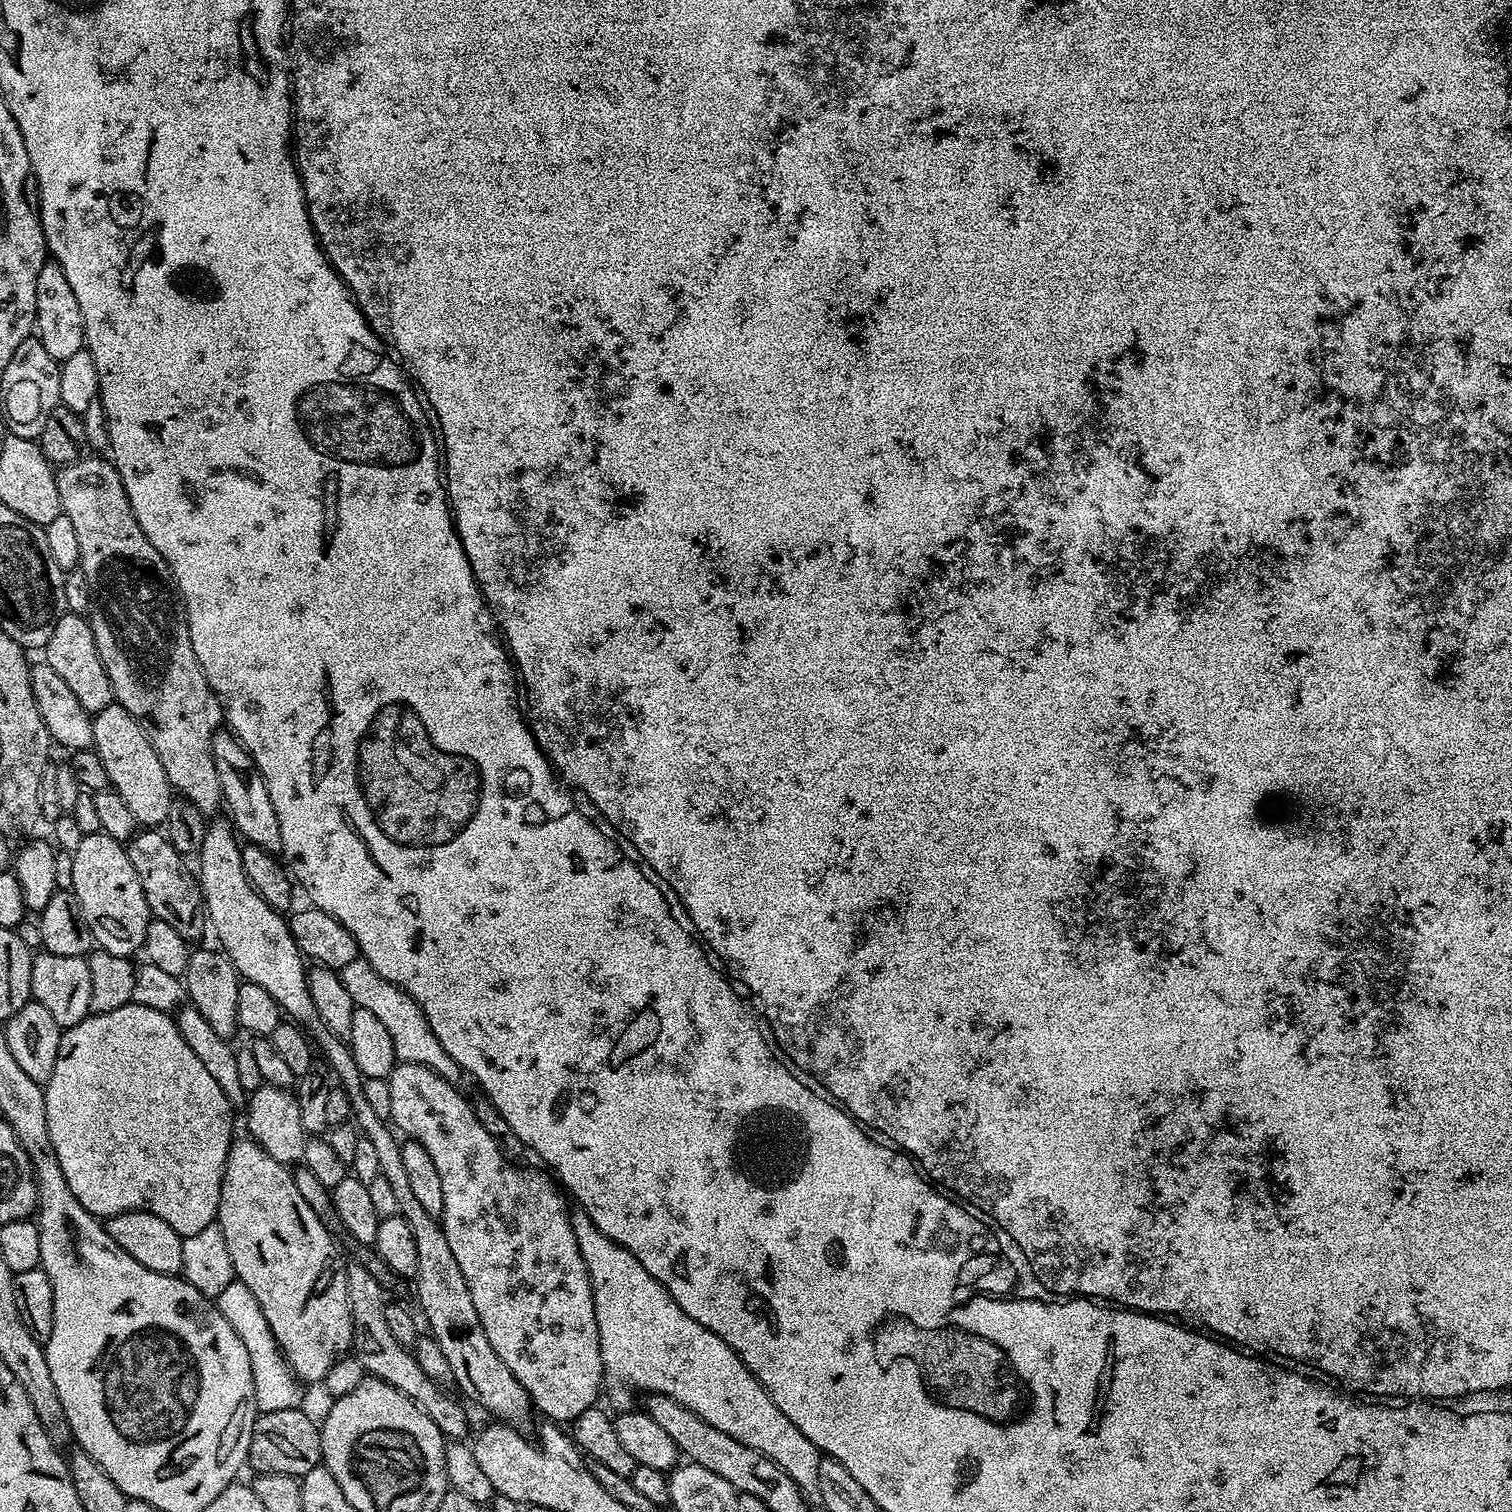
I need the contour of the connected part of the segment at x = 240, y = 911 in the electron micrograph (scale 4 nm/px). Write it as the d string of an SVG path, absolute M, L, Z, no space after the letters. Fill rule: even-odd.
M227 819L211 821L196 858L209 925L211 929L213 926L221 949L231 958L236 971L247 983L261 985L278 1002L281 1011L289 1019L306 1026L309 1024L309 1033L323 1054L323 1061L350 1099L352 1120L360 1129L363 1139L375 1147L380 1175L386 1178L386 1182L390 1182L398 1202L398 1214L408 1221L410 1234L414 1234L414 1247L418 1250L418 1270L414 1277L416 1300L428 1319L431 1339L438 1342L446 1362L450 1362L450 1370L454 1370L455 1387L461 1388L474 1403L481 1404L497 1421L509 1426L524 1426L520 1424L526 1423L528 1415L534 1412L532 1400L518 1378L514 1378L510 1366L506 1366L506 1362L494 1354L494 1346L490 1346L490 1338L486 1338L486 1330L482 1330L478 1310L474 1310L470 1286L466 1286L466 1278L462 1278L462 1270L458 1270L458 1262L450 1251L450 1242L446 1242L443 1224L437 1217L426 1214L418 1197L412 1193L402 1163L401 1141L396 1140L397 1133L390 1127L388 1120L378 1118L378 1113L366 1103L363 1071L353 1058L351 1047L319 1023L317 1010L310 998L308 968L293 940L289 923L253 890L242 870L241 845L236 840L237 835Z

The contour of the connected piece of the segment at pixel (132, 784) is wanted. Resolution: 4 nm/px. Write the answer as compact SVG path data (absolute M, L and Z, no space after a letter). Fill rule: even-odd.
M113 702L106 706L106 710L95 713L92 725L92 748L98 758L102 758L102 766L106 766L111 791L117 792L122 802L126 802L137 825L163 825L168 818L170 802L174 799L174 789L166 778L166 770L162 770L162 762L158 762L158 754L140 723L122 705Z

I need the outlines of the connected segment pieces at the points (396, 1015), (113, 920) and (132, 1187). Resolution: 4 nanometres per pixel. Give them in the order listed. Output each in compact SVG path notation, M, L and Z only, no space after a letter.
M363 958L347 963L339 973L342 986L346 986L356 1007L370 1010L370 1014L374 1014L374 1018L379 1018L382 1026L386 1026L386 1031L394 1041L394 1054L399 1063L426 1066L434 1070L434 1074L446 1078L446 1082L455 1085L461 1083L462 1073L458 1062L454 1062L454 1058L450 1058L450 1054L442 1050L442 1042L434 1038L434 1030L430 1030L430 1022L426 1022L426 1014L422 1014L418 1002L414 1002L410 994L386 982L386 978L382 978L382 974L378 974L378 970L374 970L374 966L370 966L370 962Z
M99 831L84 835L82 842L78 842L78 850L70 855L73 860L71 892L82 906L82 918L86 918L86 926L90 926L93 941L110 954L135 957L135 952L143 949L150 913L127 847Z
M130 1003L118 1006L118 1010L109 1012L92 1012L73 1028L63 1029L58 1046L58 1062L54 1062L54 1074L50 1074L48 1083L43 1085L46 1098L46 1126L50 1130L50 1142L58 1158L62 1174L66 1174L66 1186L78 1198L81 1209L92 1216L107 1218L123 1212L149 1212L158 1214L162 1222L174 1226L180 1237L198 1234L205 1226L216 1220L216 1211L220 1201L220 1187L224 1177L224 1167L228 1151L234 1139L232 1133L232 1112L234 1105L221 1094L222 1086L216 1085L214 1078L206 1074L206 1066L198 1062L194 1050L186 1046L186 1038L178 1030L175 1019L169 1013L150 1006Z

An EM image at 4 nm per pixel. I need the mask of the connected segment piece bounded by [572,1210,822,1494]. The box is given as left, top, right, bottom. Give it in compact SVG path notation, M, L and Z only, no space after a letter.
M582 1210L572 1216L572 1229L574 1238L578 1240L578 1250L582 1252L582 1262L586 1262L586 1270L590 1278L590 1286L594 1294L594 1318L598 1322L598 1338L600 1339L600 1353L604 1363L604 1374L606 1377L606 1396L609 1396L616 1404L628 1406L632 1400L632 1391L641 1388L644 1394L655 1394L657 1396L669 1396L678 1402L686 1410L698 1414L714 1430L722 1430L722 1434L730 1434L742 1446L750 1450L758 1450L758 1454L766 1454L790 1478L794 1478L800 1491L805 1494L815 1494L818 1490L818 1462L822 1455L820 1449L774 1406L770 1394L760 1385L760 1380L754 1378L754 1374L744 1365L742 1358L718 1334L706 1330L650 1274L646 1274L646 1266L630 1254L621 1244L615 1244Z

